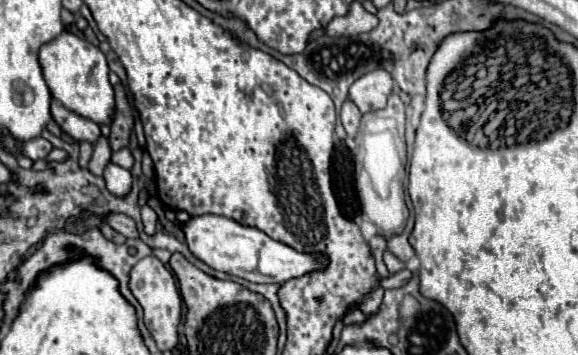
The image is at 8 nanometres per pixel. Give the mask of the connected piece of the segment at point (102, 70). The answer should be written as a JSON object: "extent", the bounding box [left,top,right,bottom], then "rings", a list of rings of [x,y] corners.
{"extent":[39,30,113,124],"rings":[[[63,30],[57,38],[39,48],[39,64],[51,96],[71,112],[85,116],[97,124],[109,124],[113,116],[113,86],[109,84],[109,66],[105,54],[91,42]]]}

